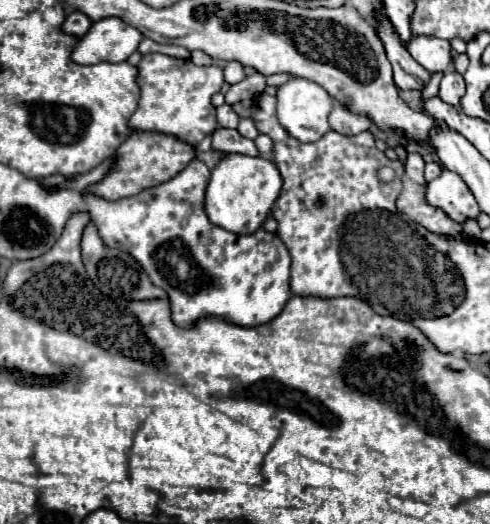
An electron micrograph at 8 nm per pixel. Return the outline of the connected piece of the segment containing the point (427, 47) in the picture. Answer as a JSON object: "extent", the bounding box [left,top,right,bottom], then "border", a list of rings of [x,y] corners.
{"extent":[407,36,451,72],"border":[[[413,36],[407,42],[409,54],[429,72],[447,72],[451,64],[451,44],[433,36]]]}

